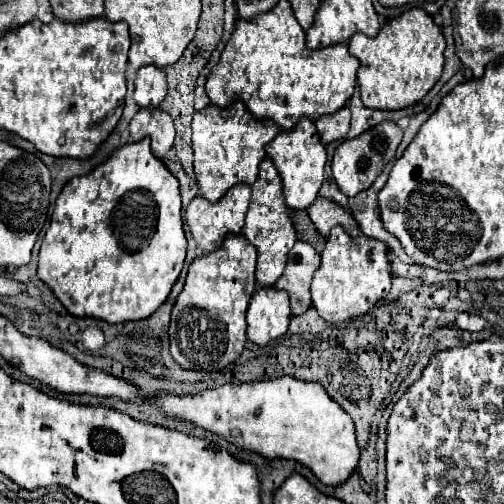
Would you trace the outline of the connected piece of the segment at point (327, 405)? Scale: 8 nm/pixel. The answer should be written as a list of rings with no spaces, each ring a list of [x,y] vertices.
[[[282,376],[252,384],[222,384],[194,396],[160,394],[152,404],[172,418],[192,422],[264,458],[296,460],[310,468],[326,486],[344,484],[360,460],[352,418],[318,382]]]

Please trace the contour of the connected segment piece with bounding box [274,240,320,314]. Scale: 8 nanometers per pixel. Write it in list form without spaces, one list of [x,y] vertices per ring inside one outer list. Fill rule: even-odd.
[[[296,242],[290,250],[286,270],[274,284],[276,290],[286,290],[290,294],[292,314],[304,314],[310,306],[310,282],[320,266],[320,254],[308,242]]]

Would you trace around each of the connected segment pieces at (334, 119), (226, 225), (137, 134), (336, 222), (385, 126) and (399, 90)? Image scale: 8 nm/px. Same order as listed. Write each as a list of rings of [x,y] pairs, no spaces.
[[[344,106],[342,110],[338,110],[332,116],[324,116],[316,120],[316,128],[320,134],[320,140],[324,144],[334,142],[334,140],[342,140],[348,134],[350,128],[350,110]]]
[[[236,184],[224,194],[224,198],[220,198],[214,204],[208,202],[206,198],[194,198],[186,208],[186,224],[190,226],[190,234],[196,240],[196,244],[204,252],[214,252],[222,246],[226,234],[240,234],[242,232],[248,206],[250,206],[250,186]]]
[[[138,110],[130,122],[130,134],[134,140],[150,138],[152,140],[152,154],[156,158],[164,158],[164,154],[174,144],[174,122],[170,114],[164,110]]]
[[[318,196],[312,202],[312,206],[308,208],[308,214],[310,214],[316,230],[322,236],[328,236],[334,226],[344,226],[352,238],[356,238],[360,234],[360,228],[356,224],[356,220],[352,218],[352,214],[346,212],[344,208],[340,208],[336,202],[328,200],[328,198]]]
[[[380,122],[380,126],[374,126],[372,130],[368,130],[368,134],[360,134],[360,138],[344,140],[336,148],[336,154],[332,160],[332,174],[338,188],[346,196],[356,196],[358,192],[372,186],[372,182],[380,176],[384,166],[390,160],[394,160],[400,140],[402,140],[402,130],[394,122]]]
[[[420,8],[406,10],[400,18],[386,24],[374,38],[368,38],[364,34],[354,34],[348,42],[348,50],[360,62],[358,86],[362,92],[364,106],[368,106],[372,110],[402,110],[402,108],[408,108],[408,106],[420,102],[432,90],[432,86],[438,82],[438,78],[442,74],[444,48],[446,48],[446,42],[444,42],[442,30]]]

